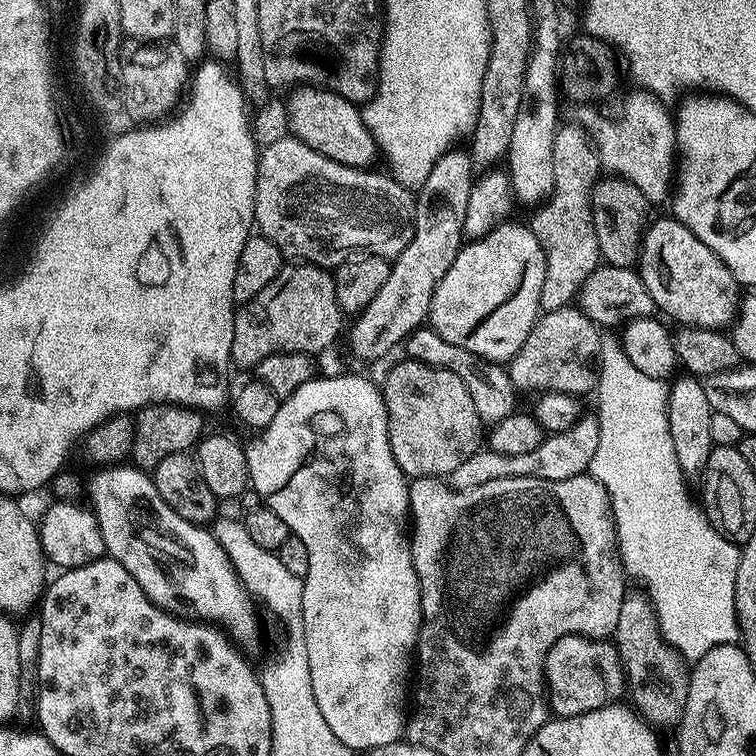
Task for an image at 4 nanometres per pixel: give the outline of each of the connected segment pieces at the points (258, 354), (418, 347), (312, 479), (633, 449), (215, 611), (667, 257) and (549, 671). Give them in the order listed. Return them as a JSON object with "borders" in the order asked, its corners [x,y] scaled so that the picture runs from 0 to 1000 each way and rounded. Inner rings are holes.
{"borders":[[[[381,347],[372,354],[368,368],[347,384],[327,402],[313,406],[310,421],[310,447],[307,448],[306,480],[317,487],[337,488],[347,474],[357,474],[357,468],[369,466],[399,466],[413,474],[439,460],[444,448],[451,448],[452,435],[456,433],[458,414],[447,399],[447,389],[442,384],[443,364],[435,356],[425,354],[422,349],[406,347]]],[[[570,431],[549,434],[534,448],[532,466],[541,476],[552,476],[560,481],[567,481],[575,487],[589,487],[606,495],[606,500],[611,500],[611,505],[616,509],[616,516],[622,516],[622,526],[627,526],[627,542],[632,542],[636,557],[642,562],[657,561],[676,545],[684,544],[685,534],[681,529],[685,516],[672,497],[671,485],[640,476],[632,468],[622,468],[622,463],[611,463],[611,458],[595,458],[595,452],[590,452],[590,447],[585,447],[585,442],[579,442]]],[[[448,495],[442,499],[425,496],[422,500],[414,500],[399,511],[394,511],[394,516],[389,516],[389,521],[374,525],[370,530],[370,541],[368,548],[362,548],[362,558],[360,562],[343,573],[344,587],[339,587],[335,593],[327,594],[328,601],[328,634],[331,646],[340,651],[348,661],[348,671],[362,675],[362,680],[368,680],[368,685],[373,685],[373,690],[378,690],[382,705],[392,709],[399,718],[405,721],[405,733],[410,733],[410,754],[401,762],[402,784],[399,786],[399,817],[402,819],[402,832],[405,833],[405,865],[410,870],[410,907],[415,907],[415,929],[421,929],[421,939],[426,939],[426,950],[431,950],[431,960],[437,960],[437,966],[442,971],[442,976],[447,976],[447,981],[452,981],[463,991],[472,996],[485,996],[488,989],[504,989],[512,984],[525,983],[536,972],[537,968],[537,931],[534,937],[534,925],[541,925],[542,910],[540,915],[540,888],[546,888],[548,884],[548,864],[550,861],[550,843],[556,839],[556,776],[553,775],[553,759],[548,754],[548,743],[545,742],[545,717],[542,713],[542,673],[540,669],[540,643],[542,639],[541,631],[534,628],[534,623],[526,616],[526,611],[521,611],[521,601],[516,595],[516,579],[513,578],[513,544],[508,536],[508,520],[492,503],[485,503],[481,497],[458,497]]],[[[799,442],[794,447],[791,501],[786,515],[786,524],[794,528],[794,541],[791,541],[794,573],[791,574],[791,595],[786,595],[780,627],[804,649],[808,660],[810,689],[815,693],[815,724],[820,726],[820,745],[825,747],[827,758],[835,766],[837,762],[853,778],[851,782],[868,808],[868,820],[873,824],[873,837],[878,840],[878,847],[884,853],[888,857],[893,857],[901,868],[919,876],[927,868],[933,868],[939,860],[944,860],[944,854],[975,851],[981,841],[979,819],[974,815],[974,761],[976,759],[976,743],[979,742],[979,725],[970,720],[967,714],[958,713],[958,708],[947,700],[947,694],[942,692],[937,679],[923,665],[922,657],[919,661],[910,652],[911,636],[897,614],[897,601],[892,601],[892,585],[886,579],[886,569],[882,560],[878,560],[884,554],[884,508],[870,500],[858,500],[857,496],[849,495],[849,489],[843,489],[839,485],[839,479],[833,479],[833,474],[828,474],[824,454],[816,446],[813,450],[812,446]],[[841,545],[868,545],[869,553],[873,554],[873,561],[852,561],[851,553],[841,550]]],[[[169,616],[134,618],[134,624],[124,626],[122,636],[118,640],[115,636],[114,640],[114,656],[122,660],[119,671],[127,679],[127,689],[135,701],[139,731],[161,749],[167,749],[177,770],[183,770],[190,784],[217,808],[229,812],[254,812],[249,810],[259,808],[266,821],[290,823],[308,843],[336,840],[340,810],[336,795],[312,763],[302,734],[279,702],[263,693],[253,693],[250,688],[241,685],[241,680],[225,675],[214,653],[209,653],[194,623],[179,616],[164,618]]],[[[893,288],[884,291],[868,291],[856,298],[852,304],[852,315],[847,320],[847,337],[844,340],[844,358],[854,384],[860,384],[860,394],[865,394],[869,409],[880,413],[893,427],[913,434],[946,434],[958,437],[967,430],[974,421],[974,409],[981,396],[976,385],[974,369],[966,362],[966,357],[939,331],[939,325],[929,321],[922,312],[913,306],[906,296]]],[[[745,841],[728,854],[720,872],[722,925],[731,948],[763,947],[816,930],[828,915],[825,884],[810,849],[790,849],[775,841]]]]}

